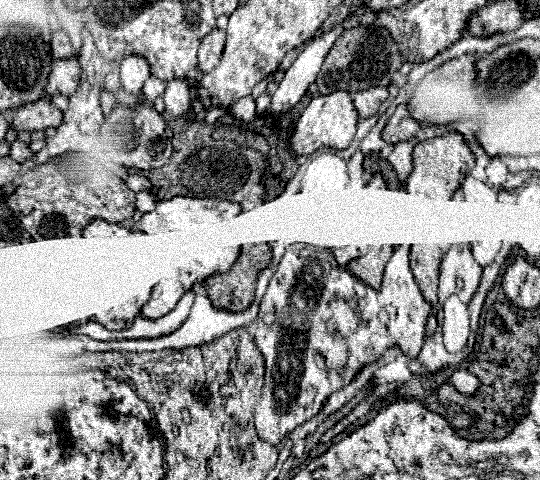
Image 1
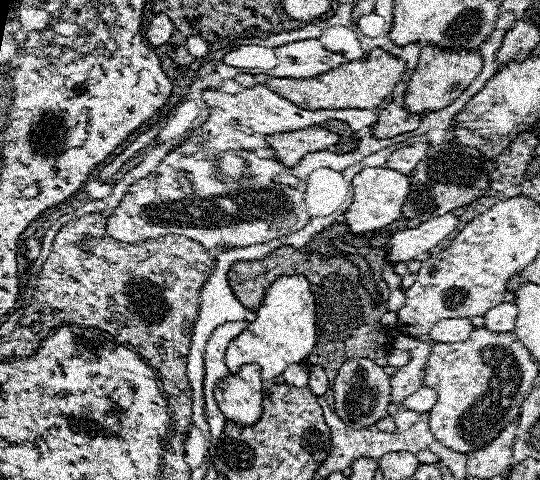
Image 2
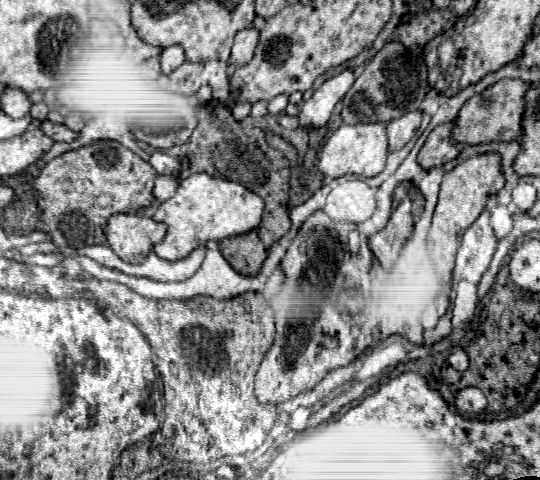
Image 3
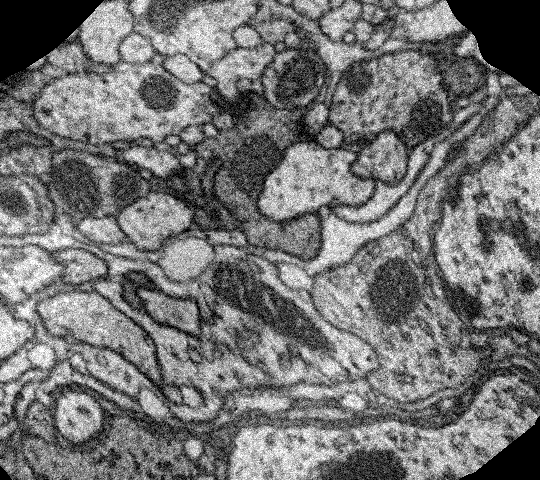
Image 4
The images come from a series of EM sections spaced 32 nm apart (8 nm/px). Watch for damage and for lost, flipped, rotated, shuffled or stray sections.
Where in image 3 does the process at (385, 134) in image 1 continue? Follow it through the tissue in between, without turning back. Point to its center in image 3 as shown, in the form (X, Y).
(438, 149)

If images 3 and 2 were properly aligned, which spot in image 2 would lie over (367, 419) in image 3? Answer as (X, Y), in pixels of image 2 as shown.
(117, 124)

